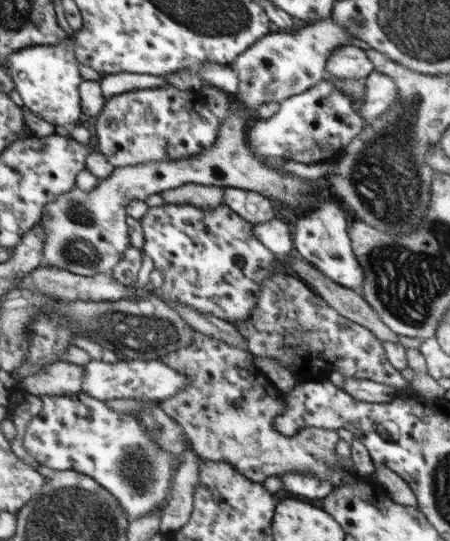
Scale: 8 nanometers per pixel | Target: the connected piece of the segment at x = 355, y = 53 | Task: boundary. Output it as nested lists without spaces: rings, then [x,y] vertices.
[[[341,46],[325,63],[326,74],[339,79],[364,80],[373,71],[375,65],[367,57],[366,51],[357,46]]]

